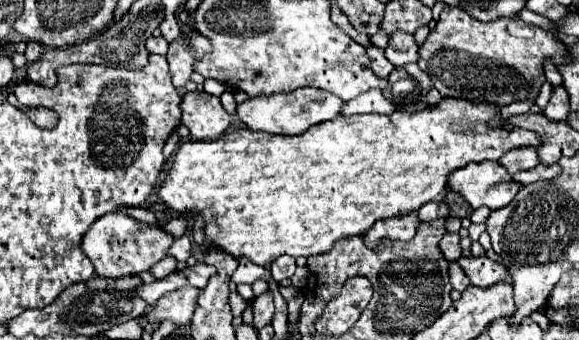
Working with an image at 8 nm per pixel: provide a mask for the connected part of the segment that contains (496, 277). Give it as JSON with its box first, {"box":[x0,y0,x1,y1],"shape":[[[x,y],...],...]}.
{"box":[457,257,511,287],"shape":[[[461,257],[457,261],[461,265],[461,269],[467,273],[467,277],[471,279],[471,285],[477,287],[493,287],[495,283],[511,283],[511,275],[507,271],[507,265],[491,261],[489,257]]]}

